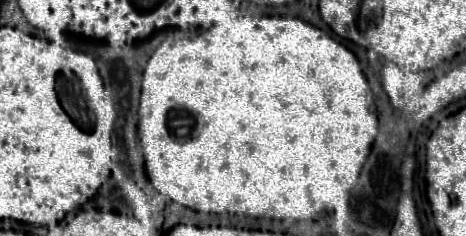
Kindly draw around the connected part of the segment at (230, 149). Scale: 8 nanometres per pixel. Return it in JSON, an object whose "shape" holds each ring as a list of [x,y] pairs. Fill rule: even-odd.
{"shape":[[[250,16],[224,22],[214,26],[196,38],[174,40],[166,38],[150,56],[142,74],[142,94],[138,108],[138,138],[146,160],[146,172],[150,184],[170,200],[188,206],[198,212],[214,214],[246,214],[276,220],[318,220],[326,210],[330,212],[332,202],[338,194],[348,192],[356,182],[358,174],[370,154],[374,138],[378,134],[378,114],[372,90],[362,74],[356,56],[328,36],[324,30],[300,20],[284,16]]]}

